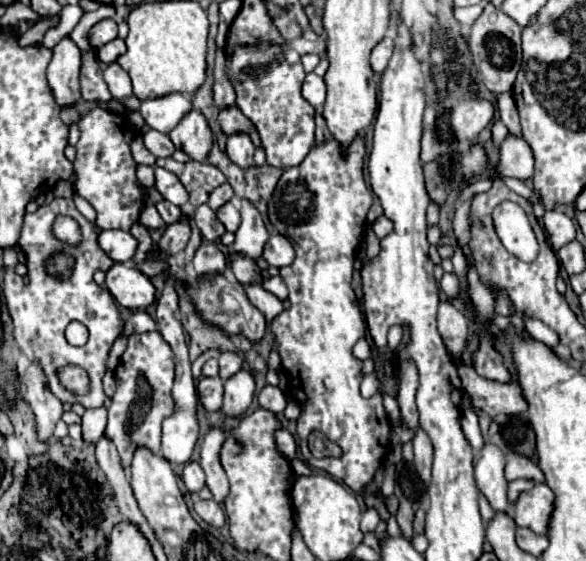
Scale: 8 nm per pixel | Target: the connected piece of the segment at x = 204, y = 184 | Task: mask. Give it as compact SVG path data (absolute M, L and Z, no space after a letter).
M159 158L155 166L161 166L179 176L181 184L189 192L189 202L193 206L205 204L209 200L209 194L227 180L223 172L209 162L189 160L185 164L177 164L173 158Z

